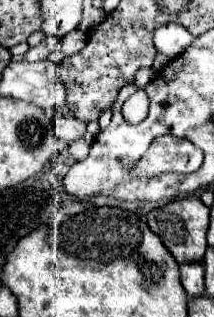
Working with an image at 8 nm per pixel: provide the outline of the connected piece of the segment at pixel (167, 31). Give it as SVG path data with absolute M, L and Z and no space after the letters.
M165 24L155 30L153 34L153 44L157 52L165 54L169 60L177 58L181 52L185 52L193 44L195 36L187 32L185 26L181 24Z

